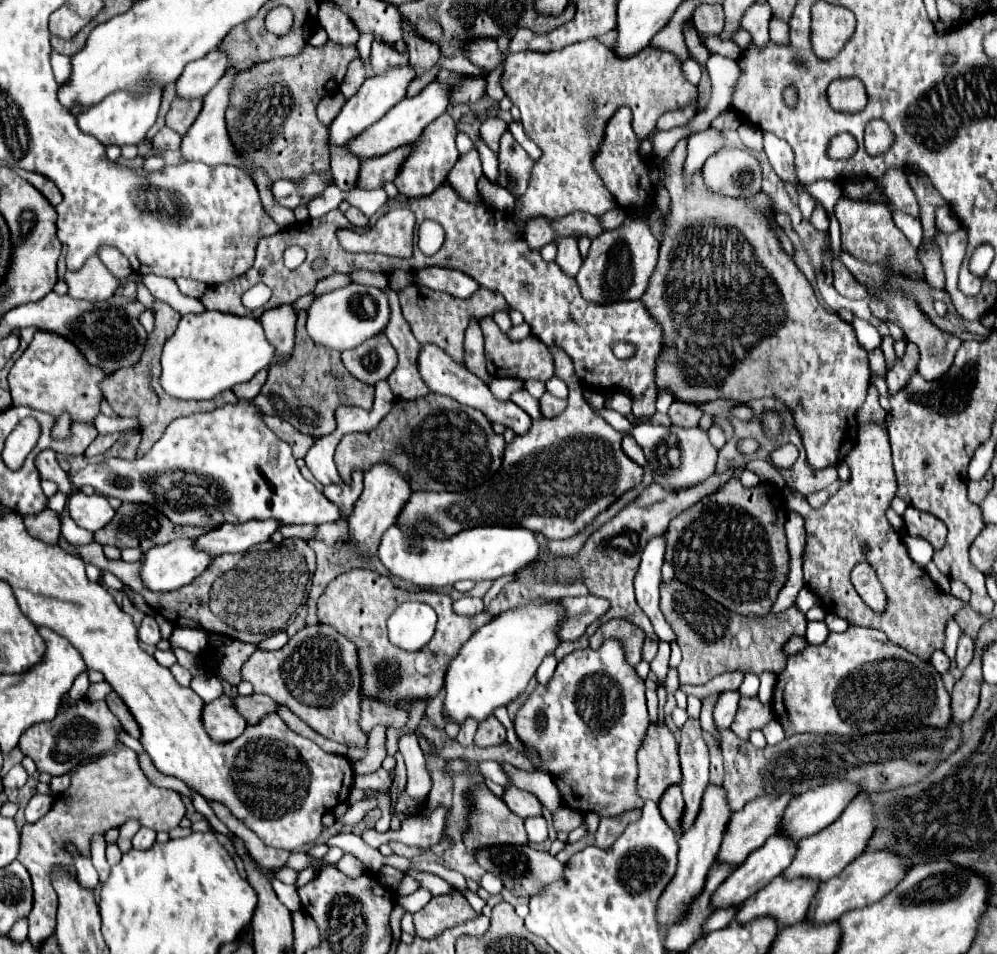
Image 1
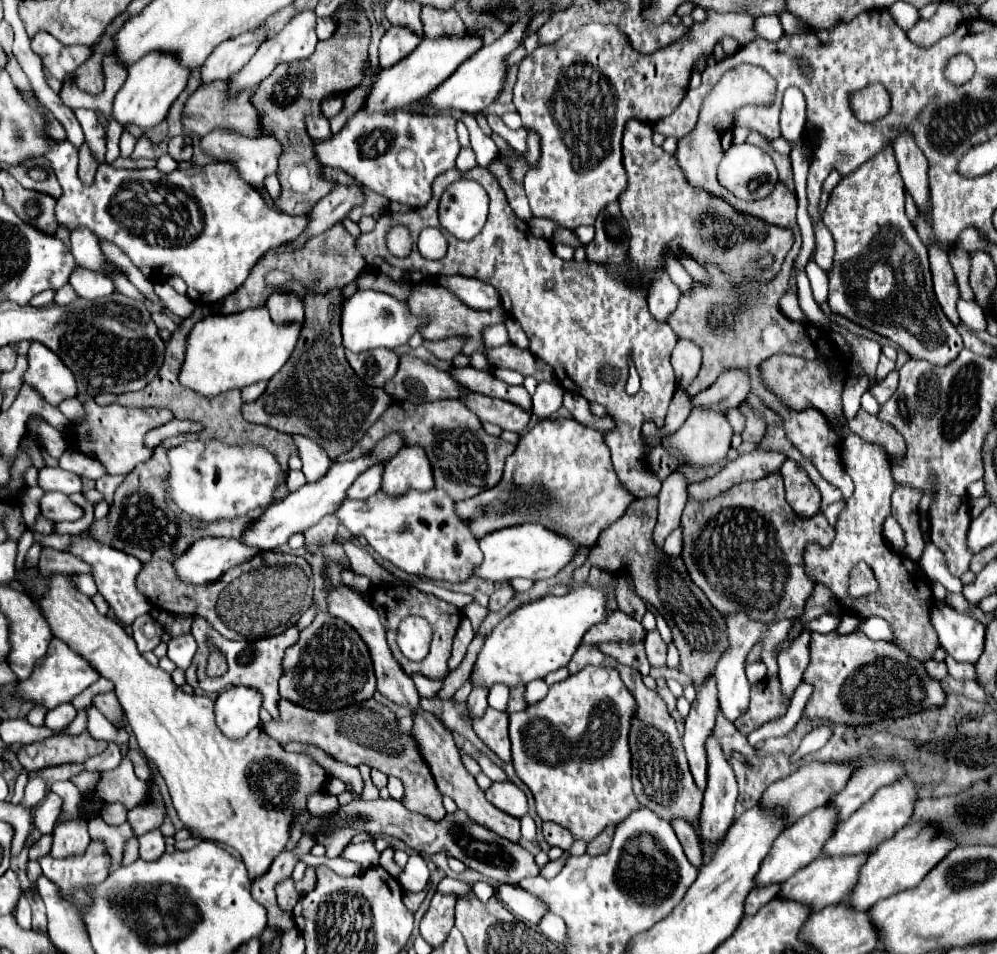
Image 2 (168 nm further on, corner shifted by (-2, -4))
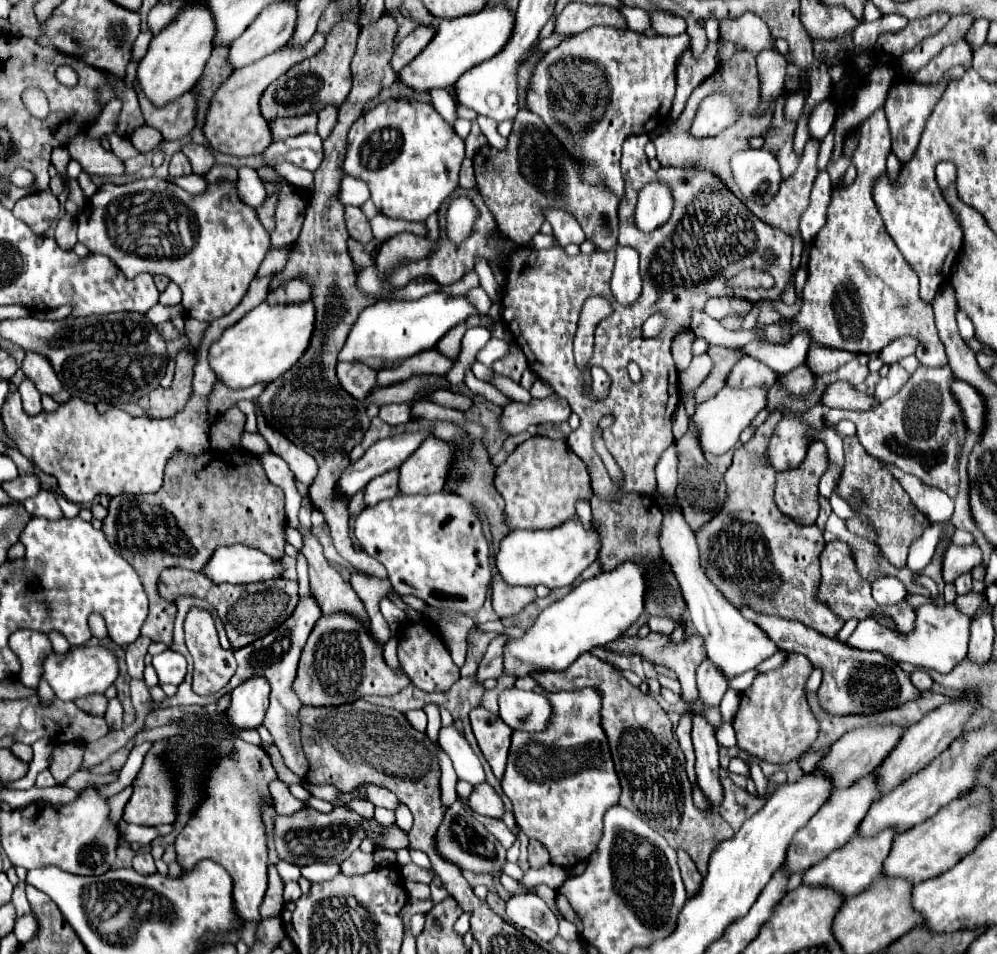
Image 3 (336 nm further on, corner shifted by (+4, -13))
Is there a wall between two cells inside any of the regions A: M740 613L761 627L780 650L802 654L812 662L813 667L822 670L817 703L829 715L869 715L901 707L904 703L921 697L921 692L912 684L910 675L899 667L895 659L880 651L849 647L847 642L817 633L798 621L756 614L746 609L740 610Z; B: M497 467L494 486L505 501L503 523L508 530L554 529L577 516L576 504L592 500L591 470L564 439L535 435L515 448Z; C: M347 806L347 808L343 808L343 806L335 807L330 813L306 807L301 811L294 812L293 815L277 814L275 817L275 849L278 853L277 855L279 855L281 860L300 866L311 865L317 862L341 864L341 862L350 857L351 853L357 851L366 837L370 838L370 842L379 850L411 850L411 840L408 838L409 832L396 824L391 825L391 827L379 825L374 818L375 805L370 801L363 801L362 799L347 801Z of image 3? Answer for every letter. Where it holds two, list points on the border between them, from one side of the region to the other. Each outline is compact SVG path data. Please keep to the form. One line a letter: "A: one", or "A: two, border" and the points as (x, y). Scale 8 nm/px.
A: one
B: one
C: two, border (347, 807), (353, 809), (366, 819), (373, 818)

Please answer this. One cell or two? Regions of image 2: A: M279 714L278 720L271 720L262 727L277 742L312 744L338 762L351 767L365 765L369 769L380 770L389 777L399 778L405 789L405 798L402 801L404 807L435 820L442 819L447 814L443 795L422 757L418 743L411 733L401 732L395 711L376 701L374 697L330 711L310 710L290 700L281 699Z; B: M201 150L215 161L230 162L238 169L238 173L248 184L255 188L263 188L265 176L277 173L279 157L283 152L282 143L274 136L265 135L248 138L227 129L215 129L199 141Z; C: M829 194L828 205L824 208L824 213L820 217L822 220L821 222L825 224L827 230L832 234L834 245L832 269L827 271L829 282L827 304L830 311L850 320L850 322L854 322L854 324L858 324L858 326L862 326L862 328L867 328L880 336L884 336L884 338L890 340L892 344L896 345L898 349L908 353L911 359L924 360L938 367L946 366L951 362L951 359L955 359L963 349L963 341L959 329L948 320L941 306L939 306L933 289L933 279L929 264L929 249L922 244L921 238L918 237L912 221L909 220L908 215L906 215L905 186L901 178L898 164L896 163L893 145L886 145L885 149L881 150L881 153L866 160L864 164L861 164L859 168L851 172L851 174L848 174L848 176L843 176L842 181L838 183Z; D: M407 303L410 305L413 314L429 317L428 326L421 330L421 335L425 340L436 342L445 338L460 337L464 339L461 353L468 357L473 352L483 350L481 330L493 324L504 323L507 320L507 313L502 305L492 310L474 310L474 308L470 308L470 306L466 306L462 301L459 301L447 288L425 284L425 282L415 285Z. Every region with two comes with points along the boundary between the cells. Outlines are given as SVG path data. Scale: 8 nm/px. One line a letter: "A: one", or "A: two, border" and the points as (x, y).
A: one
B: one
C: one
D: one

